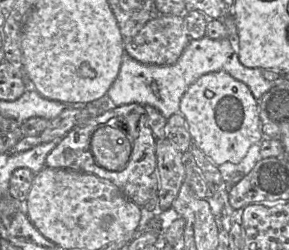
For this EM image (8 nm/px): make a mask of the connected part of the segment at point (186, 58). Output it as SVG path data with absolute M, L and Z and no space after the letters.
M206 35L198 40L190 40L179 59L172 65L145 65L134 60L124 52L119 73L109 88L107 96L114 106L137 103L142 106L151 105L166 119L180 112L180 101L184 93L201 76L225 71L234 79L248 86L253 96L259 100L272 86L259 68L248 68L241 64L238 53L229 40L213 40Z

